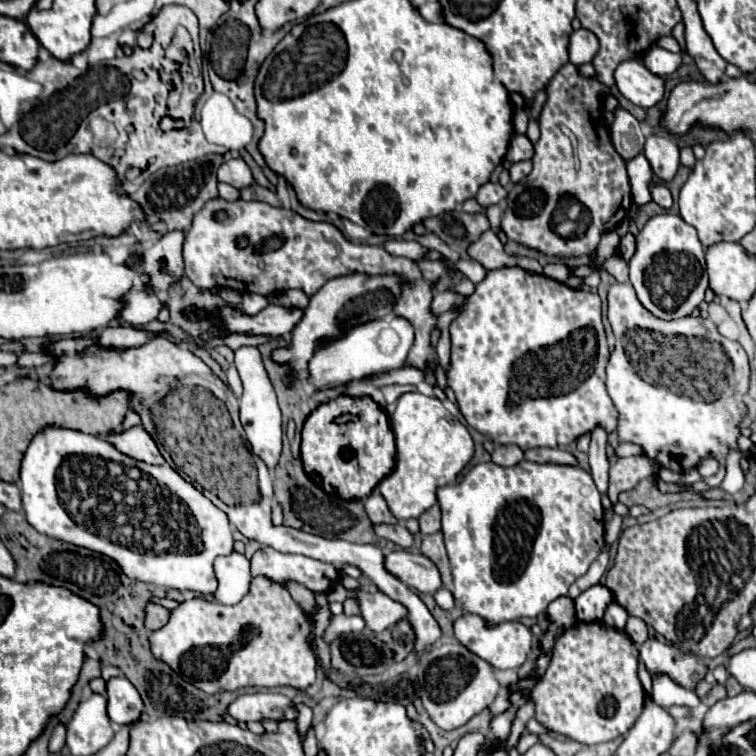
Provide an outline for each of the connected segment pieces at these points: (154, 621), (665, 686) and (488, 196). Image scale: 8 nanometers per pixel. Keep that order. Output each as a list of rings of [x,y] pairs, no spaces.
[[[146,604],[146,612],[144,612],[144,624],[146,630],[158,630],[168,622],[168,610],[164,606],[156,606],[156,604]]]
[[[650,674],[650,676],[652,676],[652,700],[658,706],[668,708],[668,706],[678,704],[678,706],[694,708],[700,704],[694,690],[674,684],[674,680],[670,680],[670,676],[666,676],[666,674]]]
[[[494,182],[482,184],[482,188],[478,188],[478,192],[476,192],[476,200],[482,208],[486,208],[490,204],[496,204],[504,198],[506,198],[506,190],[500,184],[494,184]]]

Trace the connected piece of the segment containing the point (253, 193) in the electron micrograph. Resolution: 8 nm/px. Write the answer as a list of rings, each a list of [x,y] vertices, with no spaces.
[[[250,184],[246,188],[240,188],[240,198],[242,200],[260,200],[260,202],[266,202],[270,206],[280,206],[280,200],[276,198],[276,194],[270,192],[268,188],[258,186],[258,184]]]

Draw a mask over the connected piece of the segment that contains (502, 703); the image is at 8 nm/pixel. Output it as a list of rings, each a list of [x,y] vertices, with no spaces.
[[[502,688],[502,690],[498,692],[498,696],[496,696],[496,700],[488,706],[488,710],[490,710],[492,714],[500,714],[500,712],[504,712],[508,706],[510,706],[510,702],[508,702],[508,694],[506,694],[506,690]]]

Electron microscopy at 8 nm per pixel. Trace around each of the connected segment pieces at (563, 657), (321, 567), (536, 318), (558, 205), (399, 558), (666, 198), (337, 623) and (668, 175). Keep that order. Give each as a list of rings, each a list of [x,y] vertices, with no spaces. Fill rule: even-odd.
[[[576,622],[566,628],[554,646],[552,662],[544,676],[530,692],[536,704],[536,718],[550,730],[566,734],[570,740],[582,744],[600,744],[626,734],[636,718],[642,714],[646,692],[638,678],[638,648],[632,638],[604,622]]]
[[[270,546],[256,550],[250,564],[252,576],[262,574],[280,584],[284,580],[296,580],[312,592],[328,592],[338,584],[338,570],[332,564],[302,554],[282,554]]]
[[[504,266],[498,270],[488,270],[486,278],[478,284],[474,284],[474,292],[466,298],[462,298],[460,306],[458,306],[458,314],[450,324],[450,366],[446,370],[446,380],[448,386],[454,390],[456,394],[456,402],[460,412],[464,414],[466,422],[476,428],[478,432],[490,436],[492,442],[496,444],[516,444],[522,450],[528,448],[540,448],[540,446],[548,446],[548,448],[564,448],[570,442],[574,442],[576,438],[580,438],[582,434],[588,434],[596,424],[602,424],[608,432],[616,430],[616,418],[618,412],[614,410],[612,400],[606,394],[606,386],[604,386],[604,378],[606,378],[606,364],[608,364],[608,344],[606,344],[606,336],[604,336],[604,328],[602,328],[602,301],[597,293],[584,292],[584,290],[574,290],[558,280],[552,280],[544,274],[532,274],[520,266]]]
[[[566,64],[548,84],[548,100],[540,116],[540,138],[534,144],[532,172],[508,192],[502,230],[510,240],[552,256],[584,256],[596,250],[604,230],[612,230],[614,214],[630,194],[624,158],[614,150],[602,120],[600,102],[606,86],[582,78],[574,64]],[[572,220],[572,234],[560,232],[560,222]]]
[[[396,550],[386,554],[386,570],[392,576],[398,576],[408,588],[434,594],[442,588],[442,578],[436,564],[420,552]]]
[[[658,184],[658,186],[652,186],[652,200],[656,204],[660,204],[662,208],[670,208],[672,206],[672,196],[670,196],[670,190],[664,186],[664,184]]]
[[[340,614],[332,617],[330,625],[326,629],[323,639],[329,645],[340,634],[350,634],[350,632],[362,632],[364,630],[364,620],[362,616],[345,616]]]
[[[652,134],[646,138],[644,156],[648,158],[652,172],[662,182],[670,182],[680,168],[680,152],[672,138]]]

